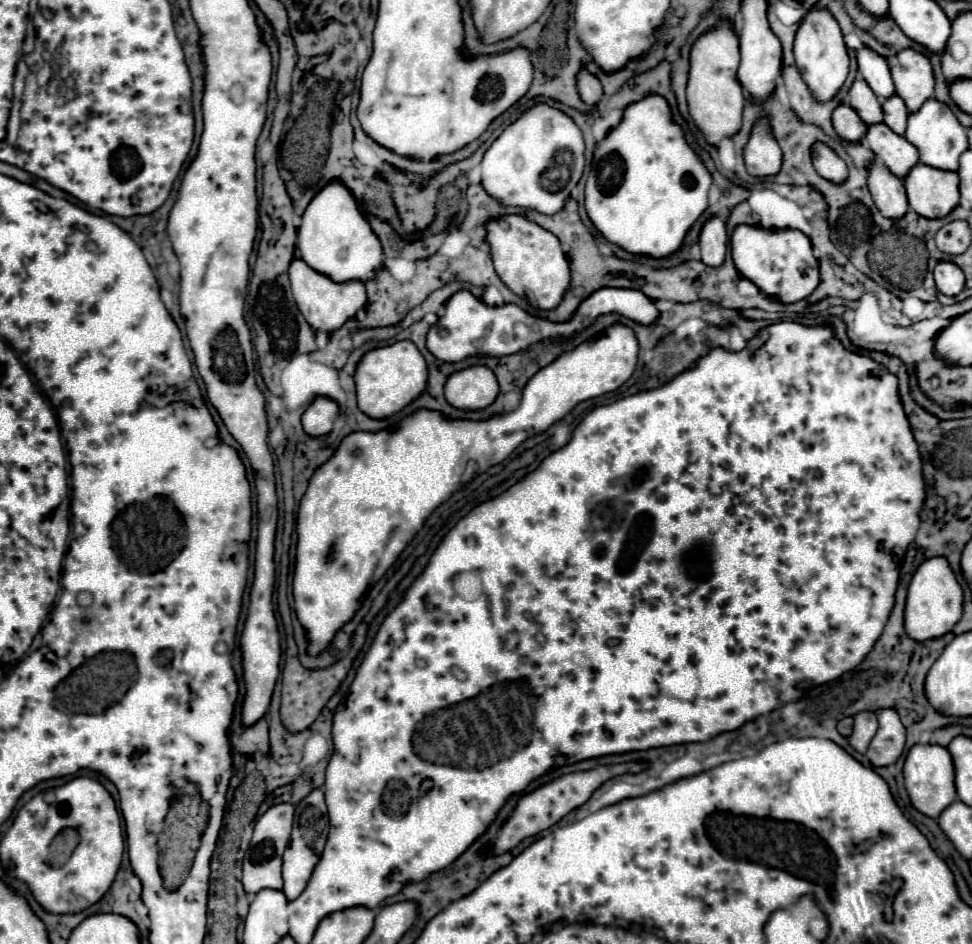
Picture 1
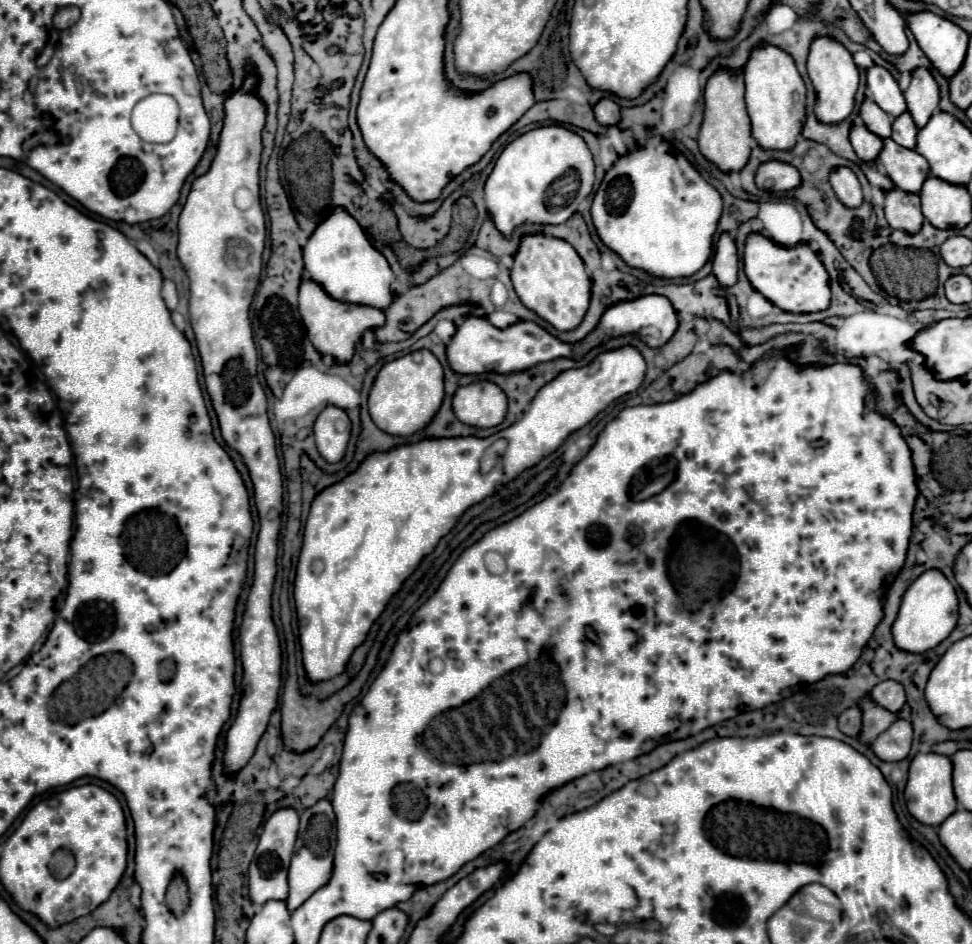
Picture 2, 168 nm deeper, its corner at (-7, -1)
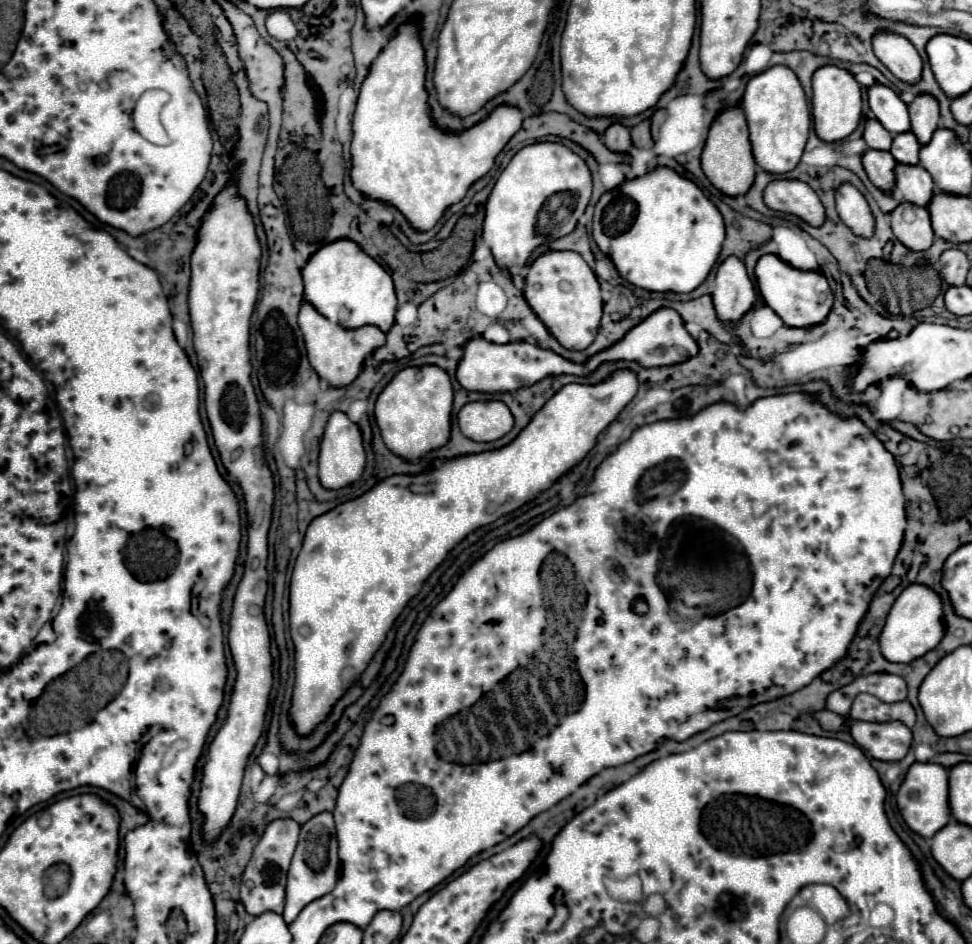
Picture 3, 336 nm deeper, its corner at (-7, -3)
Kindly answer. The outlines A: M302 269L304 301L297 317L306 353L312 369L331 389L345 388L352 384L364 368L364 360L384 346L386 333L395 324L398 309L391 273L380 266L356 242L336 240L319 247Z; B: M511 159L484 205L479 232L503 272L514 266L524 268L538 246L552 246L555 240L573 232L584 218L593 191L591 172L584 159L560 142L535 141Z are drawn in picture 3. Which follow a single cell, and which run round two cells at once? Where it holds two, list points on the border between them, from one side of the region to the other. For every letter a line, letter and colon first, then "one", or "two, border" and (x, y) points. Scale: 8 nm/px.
A: two, border (304, 301), (345, 329), (369, 324), (385, 333)
B: one

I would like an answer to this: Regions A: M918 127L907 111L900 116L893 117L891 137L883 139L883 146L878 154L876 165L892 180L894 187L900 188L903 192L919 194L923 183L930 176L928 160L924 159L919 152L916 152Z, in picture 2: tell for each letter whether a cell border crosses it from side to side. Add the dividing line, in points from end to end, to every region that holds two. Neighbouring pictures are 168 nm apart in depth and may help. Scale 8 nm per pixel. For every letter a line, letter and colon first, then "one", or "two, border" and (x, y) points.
A: two, border (890, 137), (901, 146), (914, 149)

